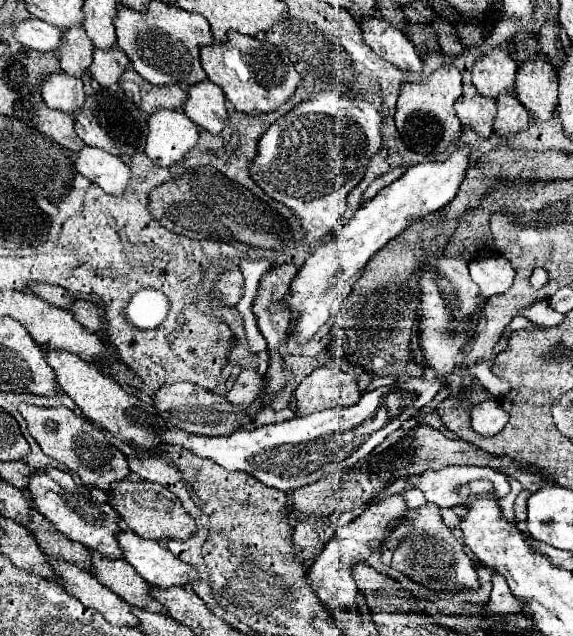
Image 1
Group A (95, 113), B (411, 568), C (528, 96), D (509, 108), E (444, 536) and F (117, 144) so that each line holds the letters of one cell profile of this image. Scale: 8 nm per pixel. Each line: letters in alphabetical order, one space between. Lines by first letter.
A F
B E
C
D

